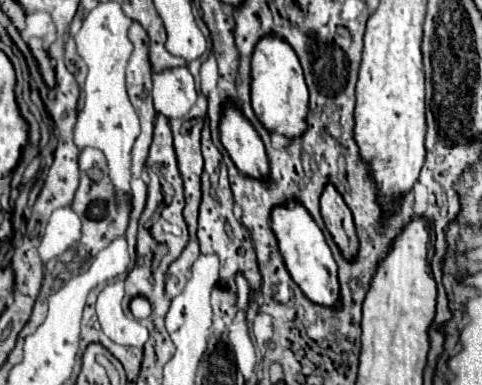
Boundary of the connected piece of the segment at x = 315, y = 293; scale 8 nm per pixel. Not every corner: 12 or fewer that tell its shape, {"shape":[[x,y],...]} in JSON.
{"shape":[[298,202],[272,210],[292,280],[324,308],[340,306],[338,266]]}

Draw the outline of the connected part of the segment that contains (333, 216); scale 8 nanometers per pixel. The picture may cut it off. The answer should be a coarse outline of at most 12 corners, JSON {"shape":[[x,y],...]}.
{"shape":[[332,184],[320,198],[322,218],[352,262],[358,236],[352,212]]}

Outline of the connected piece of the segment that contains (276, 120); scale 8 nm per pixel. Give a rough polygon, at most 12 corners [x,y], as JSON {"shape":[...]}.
{"shape":[[262,38],[252,108],[268,132],[308,130],[302,66],[290,44]]}

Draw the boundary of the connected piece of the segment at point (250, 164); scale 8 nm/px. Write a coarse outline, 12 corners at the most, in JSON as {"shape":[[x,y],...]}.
{"shape":[[224,108],[220,136],[244,176],[268,180],[264,144],[238,108]]}

